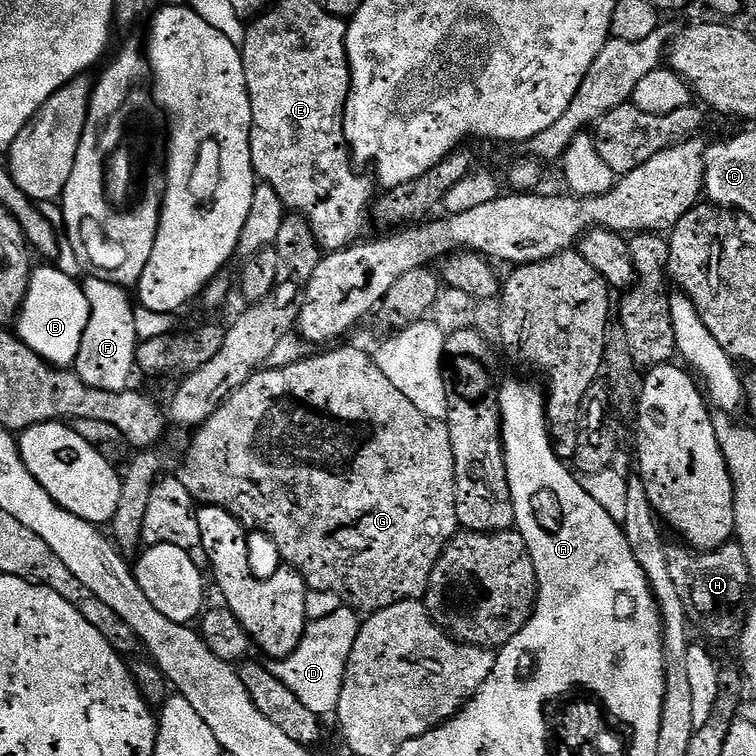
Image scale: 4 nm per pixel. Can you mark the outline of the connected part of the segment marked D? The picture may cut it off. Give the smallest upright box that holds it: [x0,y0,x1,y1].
[271,606,361,717]

